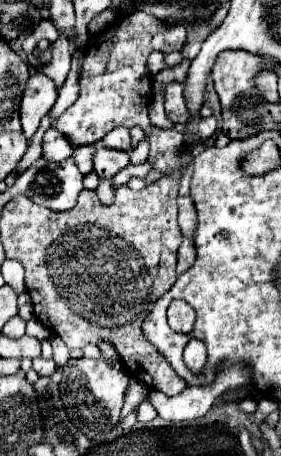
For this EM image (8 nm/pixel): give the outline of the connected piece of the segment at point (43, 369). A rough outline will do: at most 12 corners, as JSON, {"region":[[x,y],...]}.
{"region":[[36,358],[32,368],[38,376],[52,376],[56,364],[52,360]]}

